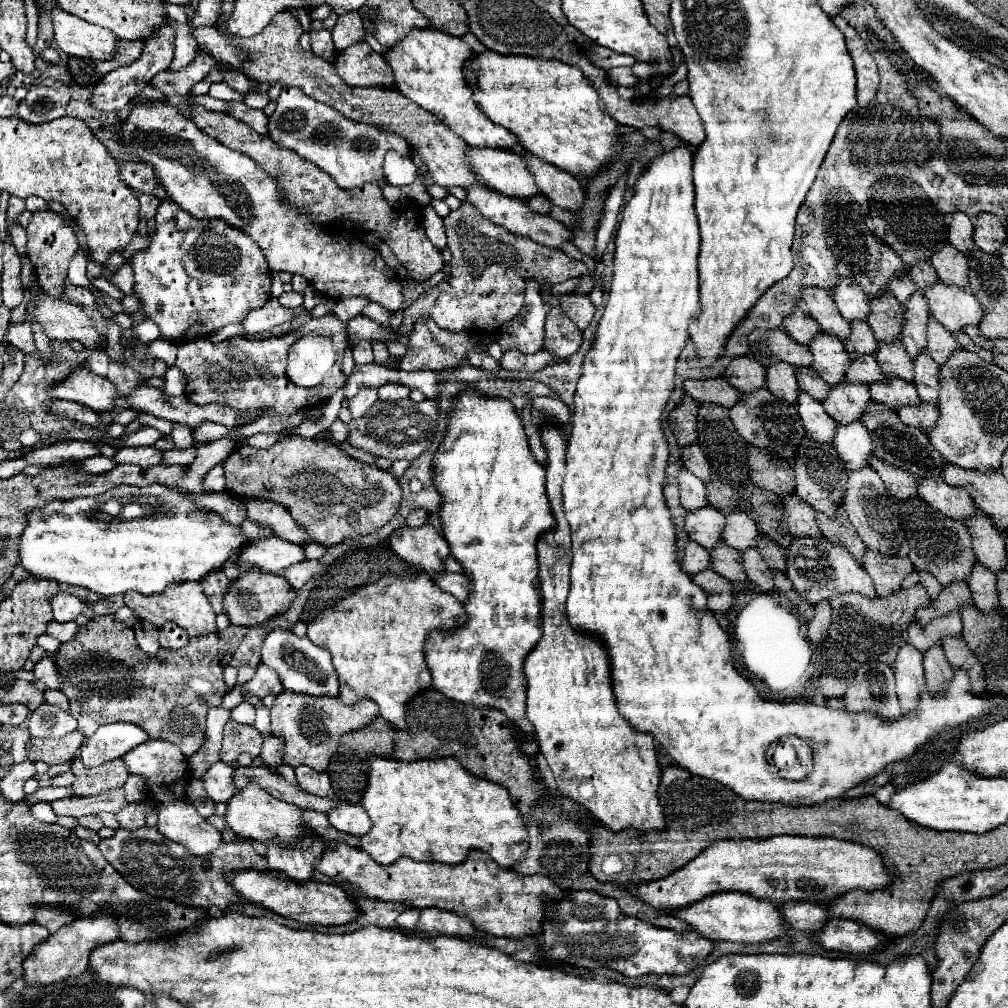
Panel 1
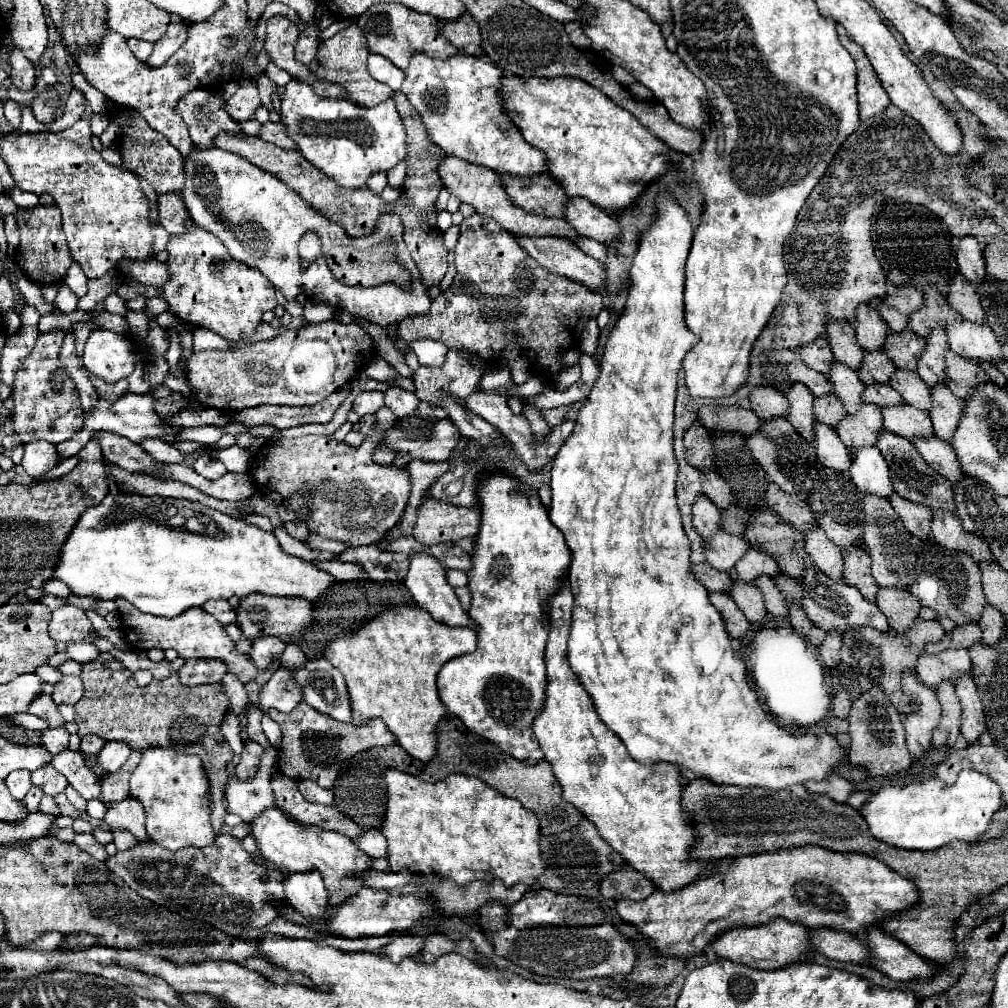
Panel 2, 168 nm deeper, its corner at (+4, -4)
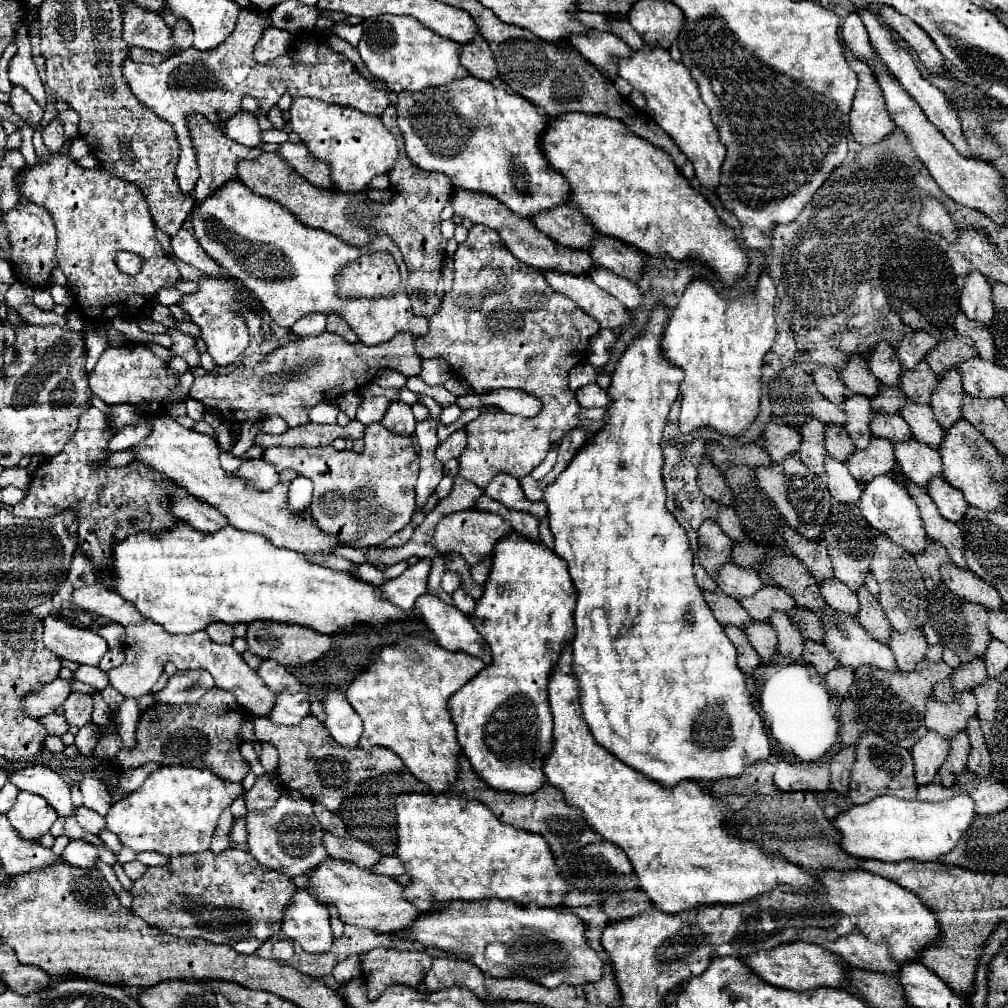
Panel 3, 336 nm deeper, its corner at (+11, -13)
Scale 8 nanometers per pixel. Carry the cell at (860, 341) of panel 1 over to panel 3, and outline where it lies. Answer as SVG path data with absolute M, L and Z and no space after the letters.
M880 385L880 393L870 399L870 403L876 413L900 413L900 409L906 405L906 399L900 387Z

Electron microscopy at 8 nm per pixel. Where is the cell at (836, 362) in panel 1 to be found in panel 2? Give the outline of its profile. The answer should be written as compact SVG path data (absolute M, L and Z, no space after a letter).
M831 362L831 368L827 372L827 378L833 386L833 394L843 402L845 410L849 414L855 414L859 404L861 404L861 392L863 392L863 382L859 380L857 372L847 368L845 364Z

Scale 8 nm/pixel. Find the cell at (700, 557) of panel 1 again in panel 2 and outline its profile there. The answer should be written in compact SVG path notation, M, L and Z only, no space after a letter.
M693 564L693 576L709 590L709 592L725 592L731 586L731 576L711 568L709 564Z

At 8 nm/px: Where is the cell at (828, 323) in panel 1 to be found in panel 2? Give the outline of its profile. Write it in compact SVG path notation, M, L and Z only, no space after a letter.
M827 320L827 340L835 360L849 368L859 368L863 358L863 348L855 340L853 326L845 320Z

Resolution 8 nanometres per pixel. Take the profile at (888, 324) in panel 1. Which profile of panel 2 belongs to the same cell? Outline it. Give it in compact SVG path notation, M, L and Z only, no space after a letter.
M909 328L907 332L887 332L887 340L883 344L883 352L889 356L889 360L903 370L915 370L919 352L923 350L925 338L915 336Z

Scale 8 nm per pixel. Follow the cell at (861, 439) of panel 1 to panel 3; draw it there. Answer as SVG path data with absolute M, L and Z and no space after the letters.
M882 475L882 477L874 477L870 483L866 483L858 507L874 529L886 529L886 535L894 543L898 543L904 551L908 551L910 555L918 555L926 549L928 537L926 537L926 529L924 529L924 521L920 517L918 505L912 501L906 487L902 487L894 477Z

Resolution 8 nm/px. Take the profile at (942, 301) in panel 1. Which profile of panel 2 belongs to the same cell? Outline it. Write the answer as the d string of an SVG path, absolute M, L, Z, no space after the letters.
M961 318L955 324L945 326L945 332L949 348L963 358L971 358L975 362L1003 360L999 340L995 340L995 334L987 324L971 324L971 320Z

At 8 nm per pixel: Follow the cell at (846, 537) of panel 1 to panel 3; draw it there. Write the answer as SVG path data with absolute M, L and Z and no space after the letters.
M860 587L858 591L858 601L860 601L860 613L858 613L858 623L868 631L868 635L880 643L890 643L892 627L884 611L880 609L878 599L874 599L866 587Z

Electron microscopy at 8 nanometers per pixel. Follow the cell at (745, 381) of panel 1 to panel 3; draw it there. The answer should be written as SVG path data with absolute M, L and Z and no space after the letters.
M776 421L768 423L768 429L764 433L762 447L768 451L774 463L782 465L788 455L796 455L800 445L800 433L794 431L788 425L780 425Z

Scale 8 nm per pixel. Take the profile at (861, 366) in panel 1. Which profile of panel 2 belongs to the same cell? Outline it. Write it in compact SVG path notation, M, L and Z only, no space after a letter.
M875 382L875 384L865 386L863 402L871 402L871 404L877 404L881 408L881 406L887 406L887 404L899 404L899 402L903 402L903 398L889 384Z

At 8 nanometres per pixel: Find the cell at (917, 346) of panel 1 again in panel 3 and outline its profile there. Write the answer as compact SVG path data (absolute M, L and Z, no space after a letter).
M948 369L942 379L938 379L938 387L932 393L932 409L938 423L944 429L950 429L954 423L962 421L962 381L956 369Z

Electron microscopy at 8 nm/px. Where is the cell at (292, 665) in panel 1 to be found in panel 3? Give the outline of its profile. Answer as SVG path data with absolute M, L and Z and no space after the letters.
M326 687L324 689L326 701L326 729L330 731L332 739L346 747L346 749L356 749L362 733L362 721L346 701L344 693L338 687Z

